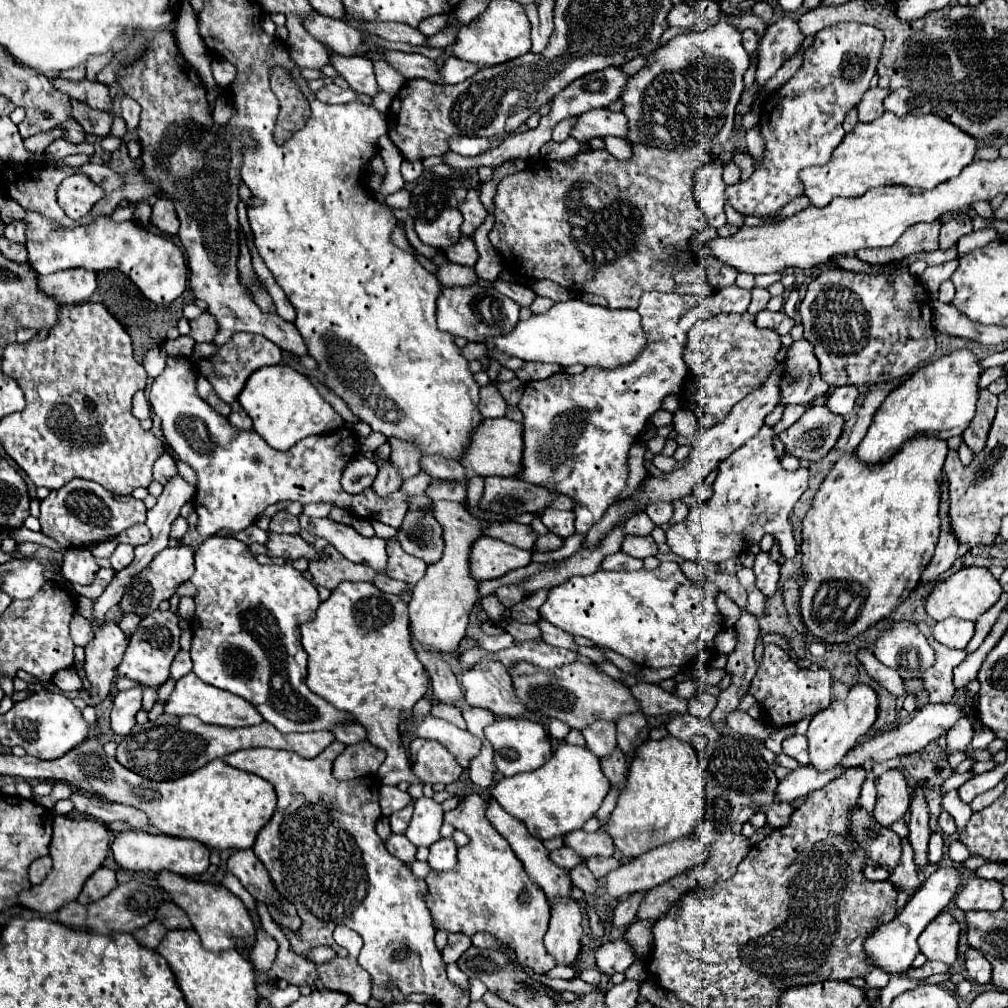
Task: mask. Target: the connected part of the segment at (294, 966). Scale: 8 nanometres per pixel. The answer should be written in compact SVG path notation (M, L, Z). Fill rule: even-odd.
M256 904L256 910L258 910L258 916L262 918L262 924L264 924L264 930L278 942L278 956L274 960L274 966L270 970L270 976L274 980L278 978L284 978L286 982L290 984L296 984L296 986L314 986L316 980L318 980L318 972L316 972L316 964L306 960L306 958L300 958L298 954L294 954L290 950L290 944L286 940L286 936L282 934L282 930L278 930L278 926L274 924L274 920L270 918L270 912L266 910L264 904Z

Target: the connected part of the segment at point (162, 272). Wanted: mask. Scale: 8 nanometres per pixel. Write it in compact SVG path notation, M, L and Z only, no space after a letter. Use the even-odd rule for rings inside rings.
M26 210L26 248L28 262L38 274L52 274L70 268L92 272L120 270L148 300L156 304L170 304L186 288L188 268L180 248L170 238L152 234L132 220L116 222L112 216L98 216L90 226L60 228L56 222L50 222L50 218L42 218L38 210Z

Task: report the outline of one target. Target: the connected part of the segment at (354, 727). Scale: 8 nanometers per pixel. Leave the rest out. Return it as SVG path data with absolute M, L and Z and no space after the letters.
M344 724L344 726L336 726L334 736L338 742L346 744L346 746L354 746L356 742L366 742L368 734L366 728L362 728L362 724Z

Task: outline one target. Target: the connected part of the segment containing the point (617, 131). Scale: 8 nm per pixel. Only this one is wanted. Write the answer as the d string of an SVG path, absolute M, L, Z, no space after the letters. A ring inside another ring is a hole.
M608 108L590 110L582 116L578 116L578 122L572 130L572 138L586 144L590 138L604 138L606 136L618 136L628 140L628 122L624 112L612 112Z

